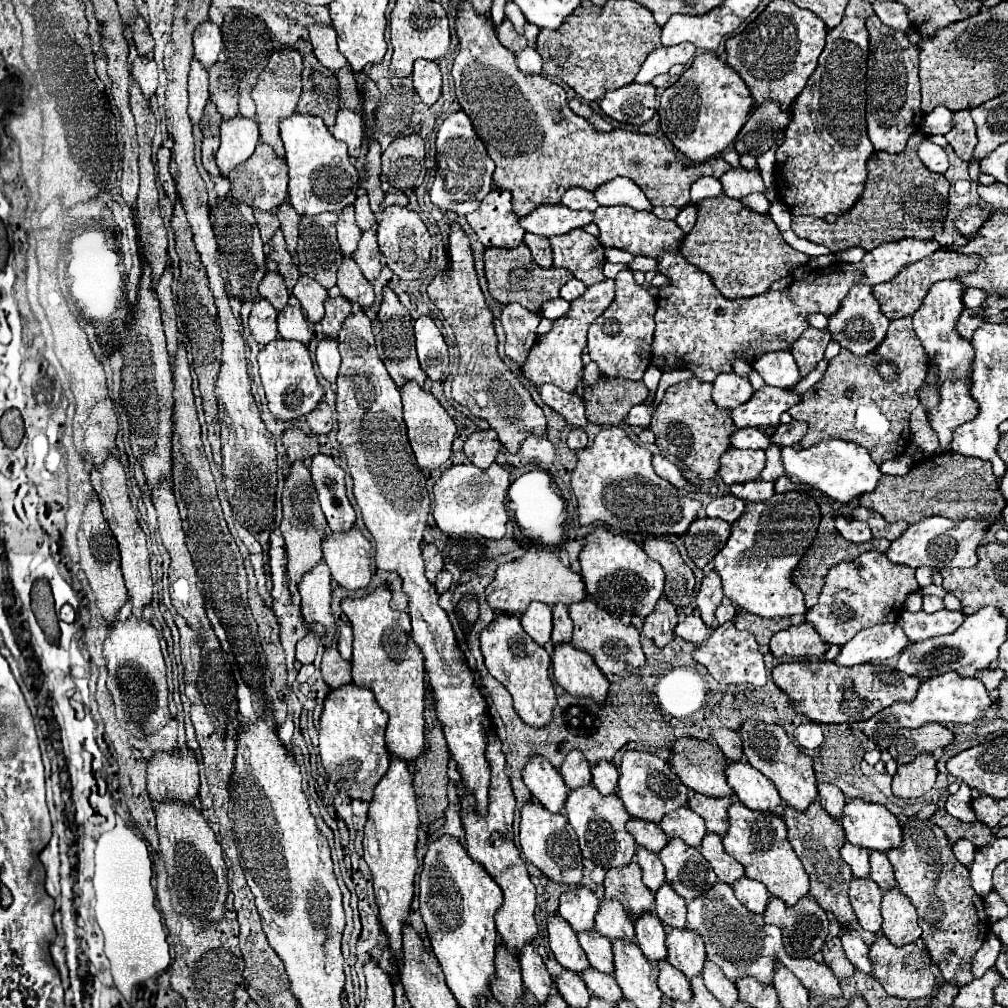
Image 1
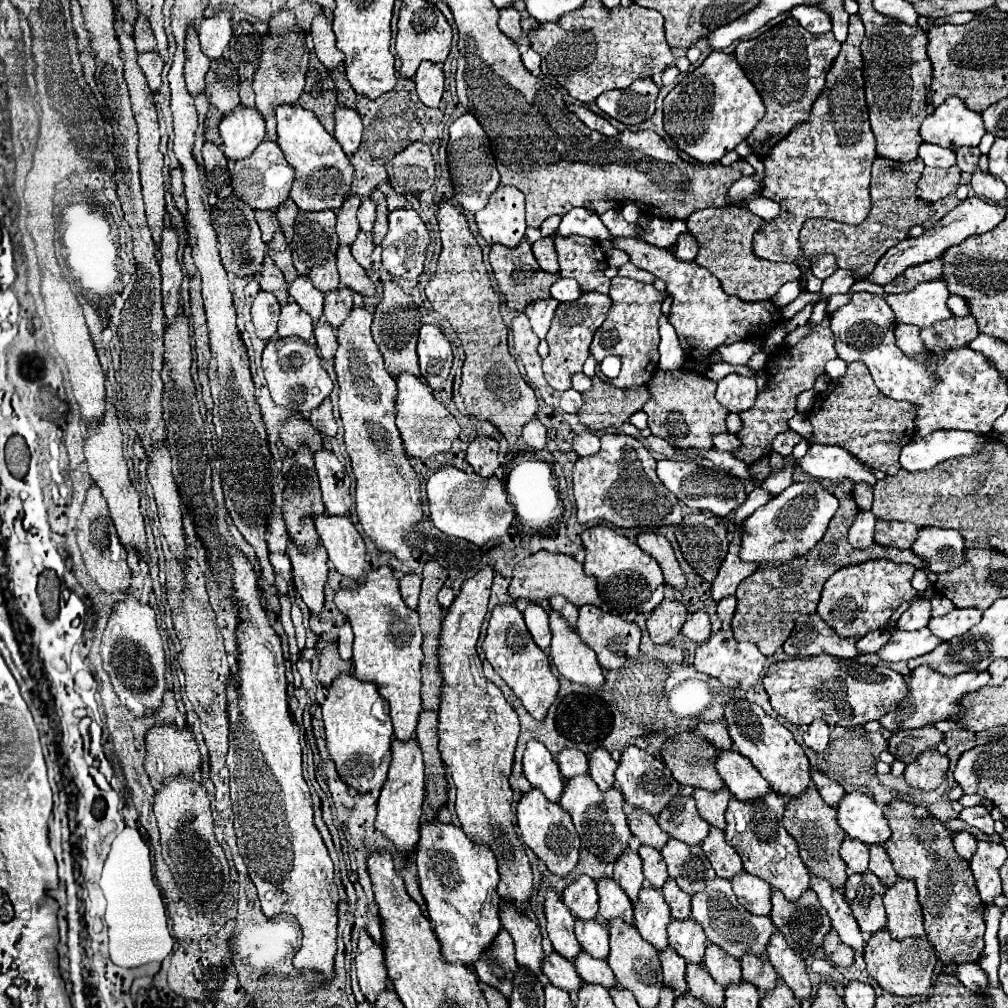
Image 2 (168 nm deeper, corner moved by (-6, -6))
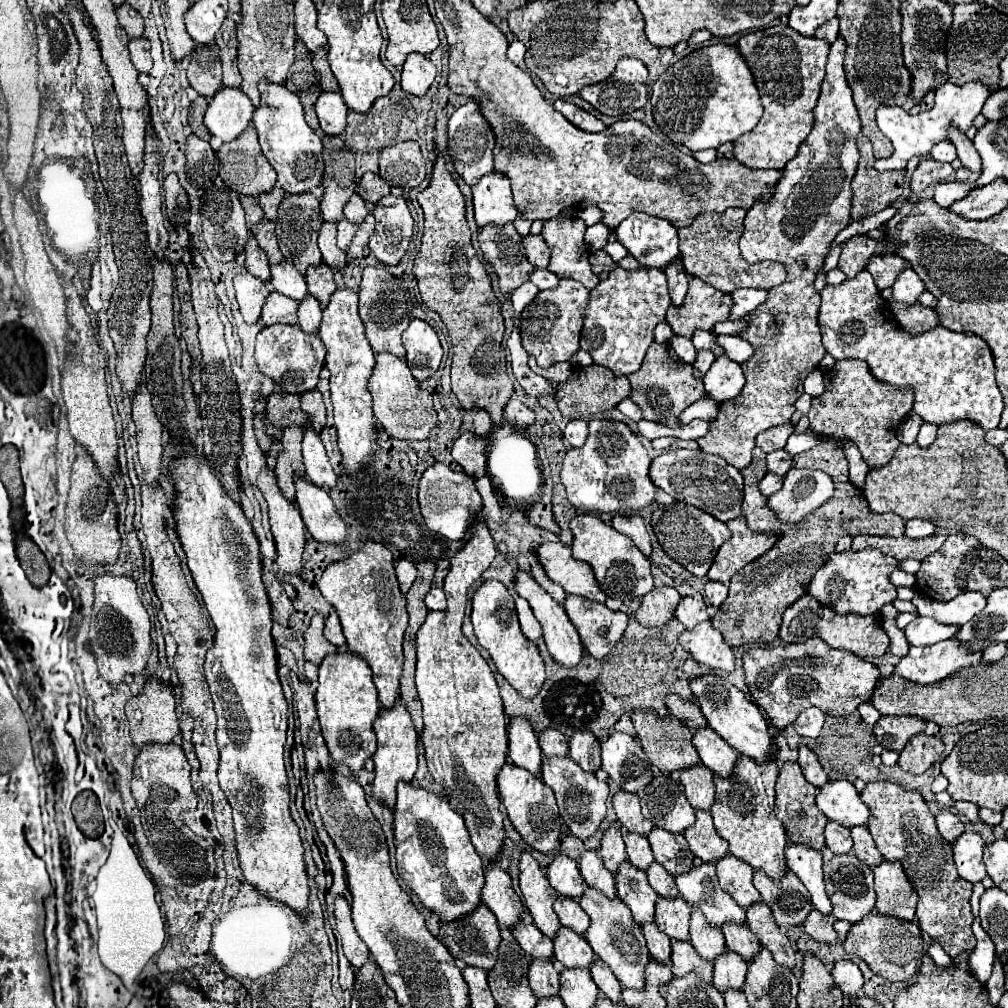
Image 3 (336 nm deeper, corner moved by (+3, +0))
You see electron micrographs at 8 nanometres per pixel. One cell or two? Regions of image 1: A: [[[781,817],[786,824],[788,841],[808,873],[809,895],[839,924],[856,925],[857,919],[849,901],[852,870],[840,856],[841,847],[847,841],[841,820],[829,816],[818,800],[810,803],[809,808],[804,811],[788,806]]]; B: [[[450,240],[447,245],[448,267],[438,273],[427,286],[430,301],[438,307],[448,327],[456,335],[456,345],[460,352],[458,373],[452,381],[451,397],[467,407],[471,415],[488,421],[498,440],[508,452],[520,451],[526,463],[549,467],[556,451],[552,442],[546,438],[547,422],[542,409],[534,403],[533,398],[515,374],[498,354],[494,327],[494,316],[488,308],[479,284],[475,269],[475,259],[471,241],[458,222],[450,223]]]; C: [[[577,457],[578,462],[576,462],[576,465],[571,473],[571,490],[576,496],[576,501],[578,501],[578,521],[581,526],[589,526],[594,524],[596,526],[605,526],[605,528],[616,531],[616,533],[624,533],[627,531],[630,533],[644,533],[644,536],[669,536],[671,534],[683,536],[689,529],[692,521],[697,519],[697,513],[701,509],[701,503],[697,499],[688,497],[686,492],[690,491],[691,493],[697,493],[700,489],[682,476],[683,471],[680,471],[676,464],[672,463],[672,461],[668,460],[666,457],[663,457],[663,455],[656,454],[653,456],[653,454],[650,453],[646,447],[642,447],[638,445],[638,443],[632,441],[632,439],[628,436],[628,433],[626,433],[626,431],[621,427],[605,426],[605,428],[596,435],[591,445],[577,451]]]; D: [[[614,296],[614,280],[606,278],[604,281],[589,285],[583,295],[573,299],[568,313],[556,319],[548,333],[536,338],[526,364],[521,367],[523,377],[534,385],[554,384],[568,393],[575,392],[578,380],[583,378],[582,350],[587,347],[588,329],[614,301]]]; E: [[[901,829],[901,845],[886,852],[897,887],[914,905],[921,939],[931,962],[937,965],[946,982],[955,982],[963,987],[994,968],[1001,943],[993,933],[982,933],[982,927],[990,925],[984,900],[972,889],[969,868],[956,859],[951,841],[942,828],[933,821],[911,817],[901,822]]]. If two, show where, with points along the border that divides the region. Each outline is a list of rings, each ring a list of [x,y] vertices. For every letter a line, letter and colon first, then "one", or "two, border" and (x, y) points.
A: one
B: two, border (544, 436), (530, 434), (519, 446), (519, 450)
C: two, border (653, 456), (653, 469), (660, 476), (685, 492)
D: one
E: two, border (988, 933), (982, 945), (972, 957), (971, 973), (974, 978)

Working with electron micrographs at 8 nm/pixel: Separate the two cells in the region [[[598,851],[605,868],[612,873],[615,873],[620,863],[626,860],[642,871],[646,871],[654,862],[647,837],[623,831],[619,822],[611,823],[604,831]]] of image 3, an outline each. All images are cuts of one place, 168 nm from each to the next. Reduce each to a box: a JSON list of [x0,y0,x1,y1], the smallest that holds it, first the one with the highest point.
[[598,822,627,873],[622,831,654,871]]

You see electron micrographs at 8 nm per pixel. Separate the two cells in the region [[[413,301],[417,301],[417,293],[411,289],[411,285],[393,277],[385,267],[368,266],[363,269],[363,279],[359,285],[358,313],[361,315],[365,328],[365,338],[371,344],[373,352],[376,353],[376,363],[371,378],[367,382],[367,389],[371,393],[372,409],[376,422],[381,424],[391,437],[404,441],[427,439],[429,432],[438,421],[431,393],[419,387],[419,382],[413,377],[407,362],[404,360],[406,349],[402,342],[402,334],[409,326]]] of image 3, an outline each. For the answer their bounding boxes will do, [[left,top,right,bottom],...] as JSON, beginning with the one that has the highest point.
[[358,266,417,357],[367,351,438,441]]

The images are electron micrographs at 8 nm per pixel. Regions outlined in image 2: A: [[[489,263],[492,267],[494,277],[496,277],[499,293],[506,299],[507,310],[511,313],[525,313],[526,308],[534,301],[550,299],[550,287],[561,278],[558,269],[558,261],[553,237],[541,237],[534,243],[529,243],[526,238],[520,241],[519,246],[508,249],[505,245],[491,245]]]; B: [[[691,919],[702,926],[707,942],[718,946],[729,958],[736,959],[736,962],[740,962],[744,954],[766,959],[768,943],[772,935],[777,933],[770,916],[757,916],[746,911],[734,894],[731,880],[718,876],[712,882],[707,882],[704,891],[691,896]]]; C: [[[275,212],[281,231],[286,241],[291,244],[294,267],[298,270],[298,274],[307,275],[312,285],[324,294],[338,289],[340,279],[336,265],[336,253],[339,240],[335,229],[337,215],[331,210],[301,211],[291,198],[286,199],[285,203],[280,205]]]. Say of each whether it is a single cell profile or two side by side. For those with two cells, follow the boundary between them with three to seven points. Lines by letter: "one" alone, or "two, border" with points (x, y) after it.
A: two, border (531, 244), (531, 251), (535, 261), (544, 270), (558, 273)
B: one
C: two, border (299, 210), (295, 216), (293, 238), (290, 242)

